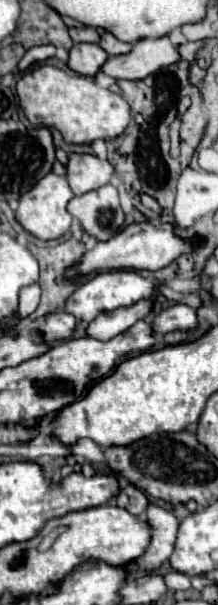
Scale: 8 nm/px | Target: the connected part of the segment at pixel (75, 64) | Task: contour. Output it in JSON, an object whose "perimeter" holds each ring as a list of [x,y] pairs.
{"perimeter":[[[76,43],[70,49],[70,57],[68,57],[68,67],[80,75],[86,77],[94,77],[100,67],[104,65],[104,61],[108,59],[106,51],[96,45],[96,43]]]}

